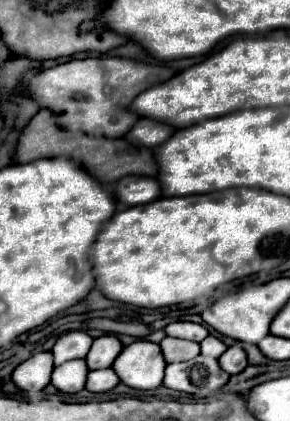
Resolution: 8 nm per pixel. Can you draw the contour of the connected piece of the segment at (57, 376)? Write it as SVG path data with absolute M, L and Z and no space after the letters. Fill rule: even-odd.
M69 360L61 366L57 366L51 374L51 384L61 392L79 392L85 386L87 380L87 366L85 360Z

